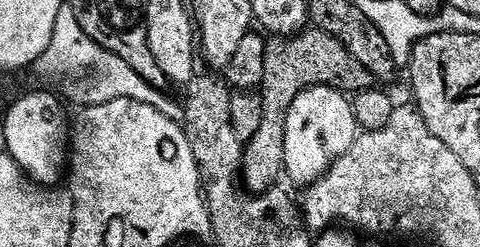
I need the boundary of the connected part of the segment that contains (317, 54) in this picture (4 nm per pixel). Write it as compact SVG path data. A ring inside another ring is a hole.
M309 27L302 33L290 37L267 38L268 43L268 75L266 78L266 117L258 133L245 146L242 181L252 194L265 193L275 188L283 178L286 167L288 128L284 123L288 116L288 108L298 99L298 95L314 87L330 87L345 95L355 95L373 88L373 70L367 65L358 63L334 35Z

